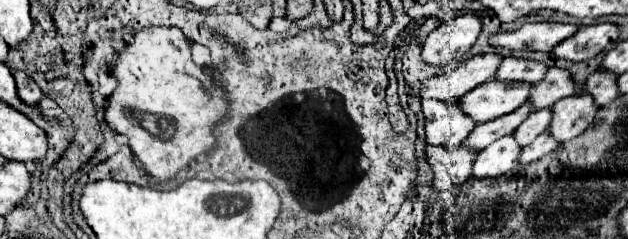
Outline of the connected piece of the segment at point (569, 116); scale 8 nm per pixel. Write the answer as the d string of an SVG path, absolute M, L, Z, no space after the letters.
M586 94L562 98L552 104L552 122L548 126L548 134L556 142L568 142L580 136L592 122L598 112L598 106Z

